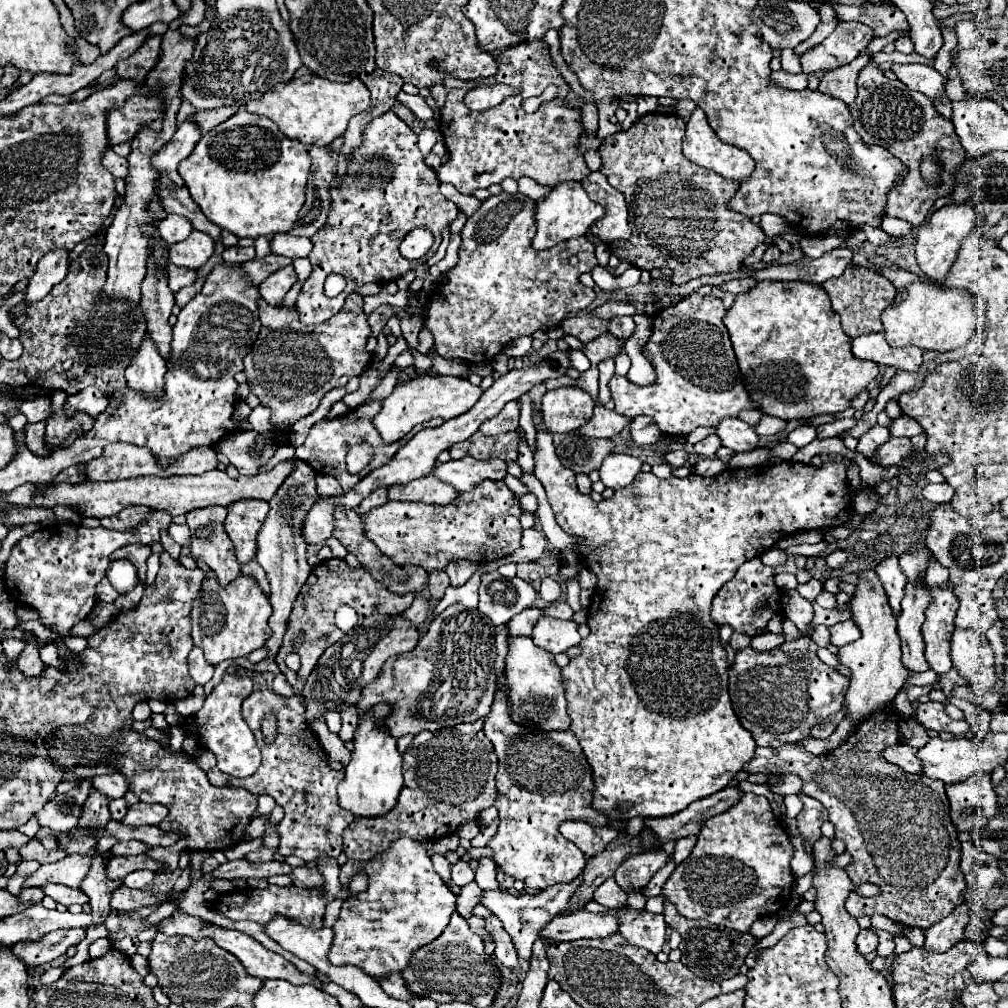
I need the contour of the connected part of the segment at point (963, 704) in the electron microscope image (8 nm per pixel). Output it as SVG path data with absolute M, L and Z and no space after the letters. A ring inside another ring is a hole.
M953 698L953 704L963 710L963 716L965 716L967 724L975 724L977 722L977 714L981 712L977 706L973 706L969 700L959 700L959 698Z

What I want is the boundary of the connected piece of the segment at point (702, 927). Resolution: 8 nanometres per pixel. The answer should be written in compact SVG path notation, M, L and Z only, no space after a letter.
M665 902L665 922L667 926L671 926L673 930L677 930L681 934L681 962L699 978L705 980L713 980L713 982L723 982L725 978L733 978L735 974L739 974L739 966L743 964L747 952L757 944L757 940L747 932L735 932L735 930L727 930L721 926L711 926L707 920L687 920L683 916L677 914L675 906L671 902Z

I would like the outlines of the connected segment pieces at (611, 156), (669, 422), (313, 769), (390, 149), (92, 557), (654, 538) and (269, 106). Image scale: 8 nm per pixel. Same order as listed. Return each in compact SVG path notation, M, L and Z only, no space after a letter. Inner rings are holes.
M645 114L629 130L621 130L607 136L601 146L601 172L607 176L609 184L617 188L627 202L631 236L627 240L617 240L611 244L611 252L621 260L629 260L637 268L673 268L671 282L685 284L691 278L703 274L725 274L741 268L743 260L755 250L755 246L765 242L763 230L753 224L747 216L741 216L727 208L739 182L727 180L707 168L695 166L681 154L681 140L685 134L685 122L677 114Z
M691 294L677 302L671 308L661 310L653 318L653 334L647 342L647 358L655 368L657 382L653 386L635 386L625 376L613 376L609 382L611 398L615 400L615 410L623 416L635 418L635 416L653 416L665 436L687 436L697 426L717 426L727 416L737 416L741 410L759 410L757 402L751 402L743 378L737 366L737 358L729 340L729 332L723 324L725 308L719 298L713 296L699 296Z
M255 690L242 703L242 716L247 722L255 738L259 740L262 761L259 770L249 778L235 778L229 774L221 774L215 766L207 772L209 782L213 786L239 786L249 790L251 794L269 794L285 812L285 818L279 824L281 844L279 854L289 856L295 854L305 862L323 858L337 858L343 850L343 830L355 820L355 816L343 810L337 802L337 786L343 780L343 772L333 772L329 768L329 760L325 750L321 748L315 732L309 728L305 720L305 706L301 696L279 696L273 690ZM265 712L283 714L279 720L279 736L273 744L265 744L263 734L259 730L259 722Z
M391 110L375 118L365 128L363 146L349 154L347 174L341 180L331 180L331 208L327 220L311 238L313 250L309 262L313 264L313 274L305 280L295 304L301 322L321 324L343 308L345 298L355 288L367 282L387 284L419 264L425 264L441 244L441 228L449 226L455 218L457 206L439 192L437 174L425 164L417 148L417 134ZM419 226L429 228L435 242L423 258L405 260L399 254L399 244ZM329 274L339 274L347 282L337 298L323 294L323 282Z
M163 510L149 512L135 528L131 530L107 530L85 528L75 524L55 524L43 530L37 530L31 536L21 538L5 564L5 588L11 596L39 614L39 622L59 636L69 636L71 628L85 620L89 612L95 608L95 586L105 578L109 568L109 556L127 544L151 546L159 542L161 528L167 530L171 526L171 514Z
M535 410L533 412L533 422L537 426L535 476L547 492L547 500L549 500L553 512L555 512L557 524L569 536L583 538L583 544L577 544L579 562L583 560L583 564L587 564L587 568L591 572L595 572L595 576L599 578L597 588L593 592L593 600L589 604L587 624L591 628L591 634L579 644L581 654L577 658L573 658L561 670L563 684L565 684L565 698L567 698L569 716L571 716L571 732L579 740L579 744L583 748L583 754L591 764L591 774L593 774L593 784L595 784L591 806L597 812L609 816L609 820L619 820L619 822L627 822L635 816L641 816L641 818L671 816L671 814L687 808L691 802L707 798L707 796L723 790L735 778L735 774L755 756L755 740L751 738L751 734L747 734L747 730L743 730L743 726L739 726L739 720L737 720L737 716L731 708L731 700L729 700L729 694L727 694L727 652L723 650L723 646L719 642L719 628L713 624L713 620L709 616L711 600L719 592L719 588L735 576L737 568L743 562L747 562L747 560L759 556L761 552L769 550L781 538L791 536L795 532L803 532L803 530L831 530L831 528L843 526L851 518L853 498L851 498L851 492L849 492L849 480L847 480L847 474L845 474L845 464L827 460L817 468L817 466L811 466L811 464L801 464L801 462L791 460L791 462L781 462L781 464L773 464L773 466L731 468L731 470L725 470L725 472L721 472L719 476L713 476L713 478L691 474L687 478L669 478L669 480L661 480L661 478L653 476L651 472L649 474L639 472L631 486L615 490L615 494L609 500L593 502L589 496L585 496L577 490L575 474L567 468L563 468L563 464L559 462L559 458L555 454L551 434L539 428L541 420L543 420L541 412Z
M303 76L275 86L273 90L265 92L259 100L249 102L245 108L257 116L265 116L273 120L287 138L299 140L307 146L315 144L323 148L329 146L335 138L343 136L349 120L355 114L365 112L369 106L371 106L369 90L359 80L339 84L321 76Z

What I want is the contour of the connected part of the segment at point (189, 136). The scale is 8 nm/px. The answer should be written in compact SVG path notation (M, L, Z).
M187 118L183 124L179 124L175 136L171 138L171 142L153 156L153 166L159 174L167 174L175 184L183 186L183 178L177 174L177 166L181 160L185 160L195 144L201 140L201 130L199 124L193 118Z

